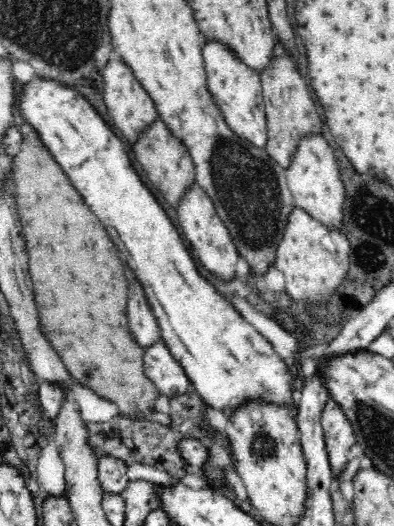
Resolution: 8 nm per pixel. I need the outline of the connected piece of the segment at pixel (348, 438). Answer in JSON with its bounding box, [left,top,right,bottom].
[321,399,356,482]

